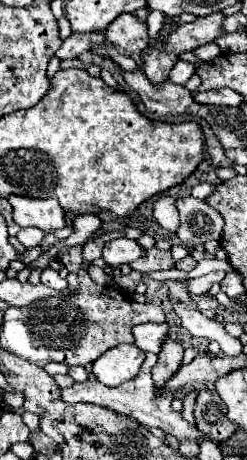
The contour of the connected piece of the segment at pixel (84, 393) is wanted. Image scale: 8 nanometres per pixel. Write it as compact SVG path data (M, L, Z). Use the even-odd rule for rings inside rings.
M146 353L145 363L139 371L139 375L131 381L125 381L121 383L119 387L107 387L103 383L99 383L97 379L87 379L83 383L73 383L69 389L63 389L63 399L67 399L69 403L97 403L97 405L103 405L103 407L109 407L113 411L119 411L123 415L129 415L129 417L135 417L141 425L145 427L159 427L171 435L175 435L181 443L181 439L195 439L199 441L201 437L205 437L201 431L197 431L193 425L189 425L181 413L175 413L171 409L171 395L161 395L157 391L157 387L153 385L151 381L151 369L153 365L157 363L157 355L155 353Z

